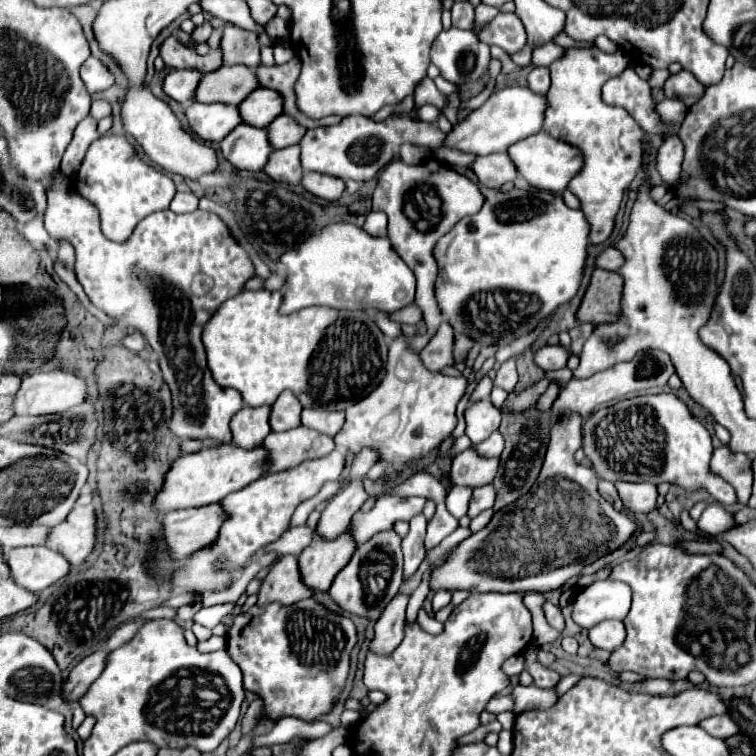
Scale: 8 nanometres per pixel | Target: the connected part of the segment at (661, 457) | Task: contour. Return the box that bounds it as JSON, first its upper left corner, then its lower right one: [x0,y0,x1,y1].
[583,393,733,505]

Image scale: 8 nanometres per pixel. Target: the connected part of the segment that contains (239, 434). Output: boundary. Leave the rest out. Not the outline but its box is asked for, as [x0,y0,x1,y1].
[233,407,271,449]

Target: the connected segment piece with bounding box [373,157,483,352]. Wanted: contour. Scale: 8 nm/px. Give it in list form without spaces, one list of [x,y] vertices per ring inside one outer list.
[[[427,159],[419,165],[407,165],[403,161],[389,163],[373,191],[373,211],[383,211],[389,217],[389,241],[399,257],[409,265],[417,279],[417,295],[415,303],[423,311],[423,319],[427,323],[427,333],[416,335],[409,341],[414,352],[420,352],[433,337],[443,317],[437,311],[435,295],[433,295],[433,277],[437,275],[437,263],[431,257],[433,245],[441,235],[445,235],[459,219],[467,215],[475,215],[483,205],[481,189],[475,181],[457,173],[447,163],[437,159]]]

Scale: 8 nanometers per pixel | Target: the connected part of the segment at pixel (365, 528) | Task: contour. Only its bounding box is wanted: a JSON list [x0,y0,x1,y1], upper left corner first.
[351,497,425,543]

